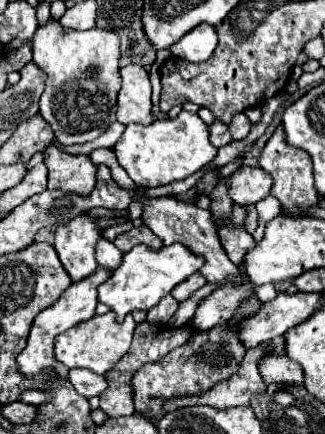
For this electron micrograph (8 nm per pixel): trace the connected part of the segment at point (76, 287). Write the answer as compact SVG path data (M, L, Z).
M98 266L94 270L94 274L90 274L90 278L84 278L80 282L74 282L68 286L66 292L62 292L62 296L58 298L58 302L54 302L52 306L48 306L46 310L42 310L34 324L32 324L32 330L30 330L30 336L28 336L28 344L26 348L18 354L18 366L20 366L20 372L24 376L36 376L36 374L42 374L42 370L50 370L54 372L54 354L52 354L52 348L54 348L54 338L62 332L66 332L68 328L80 324L80 322L86 322L90 320L94 314L96 314L96 304L98 304L98 294L96 294L96 288L106 282L110 278L114 270L110 268L104 268L104 266Z

